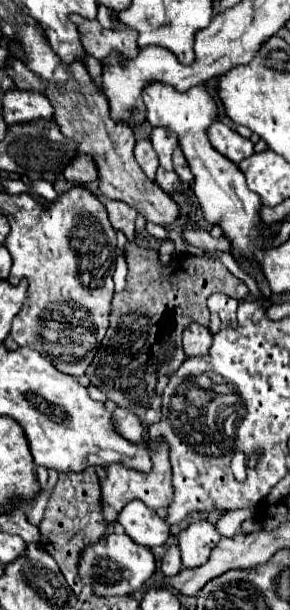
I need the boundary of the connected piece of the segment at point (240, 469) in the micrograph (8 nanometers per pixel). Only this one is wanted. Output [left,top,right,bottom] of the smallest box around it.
[232,451,248,481]

